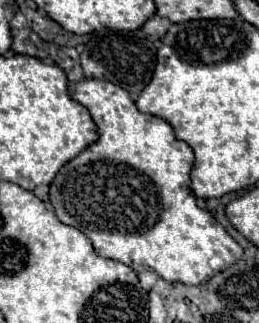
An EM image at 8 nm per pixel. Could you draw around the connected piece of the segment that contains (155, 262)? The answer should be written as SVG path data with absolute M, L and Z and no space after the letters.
M82 79L82 81L72 81L68 83L68 93L70 97L84 105L90 115L92 115L92 121L96 123L98 127L98 139L86 147L80 155L76 155L72 161L68 161L60 171L58 175L54 177L52 185L50 185L50 203L54 207L54 213L56 217L64 223L64 225L70 225L70 227L76 227L78 231L82 231L94 245L94 251L100 255L100 257L108 257L108 259L114 259L114 261L120 261L128 267L132 267L134 271L154 271L156 275L160 275L162 279L166 281L180 281L180 283L186 283L186 285L200 285L204 283L208 277L212 277L214 273L218 273L220 269L226 269L228 265L236 263L240 257L242 257L242 247L224 231L224 227L202 207L196 205L196 197L190 193L190 169L192 169L192 149L188 149L188 145L184 145L184 141L178 141L174 137L174 131L170 127L170 123L166 123L164 119L160 117L154 117L154 115L146 115L146 113L140 113L134 105L134 101L130 99L128 91L120 89L118 85L110 83L110 81L104 81L104 79Z

